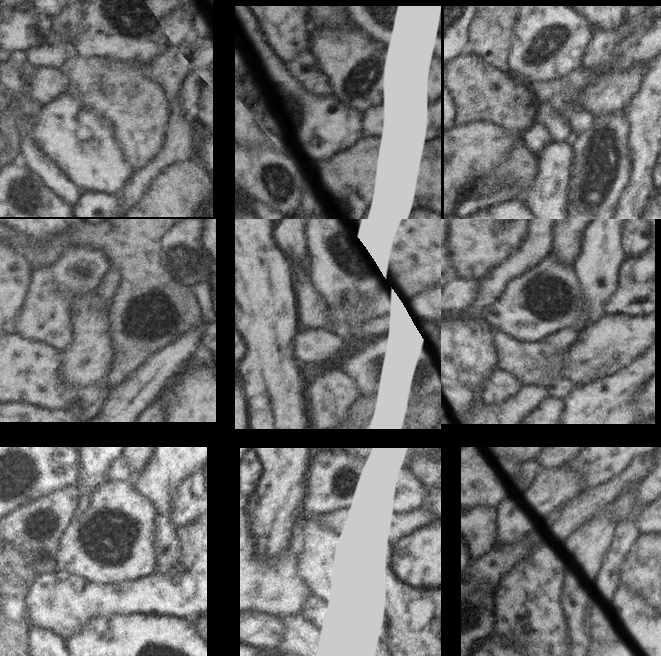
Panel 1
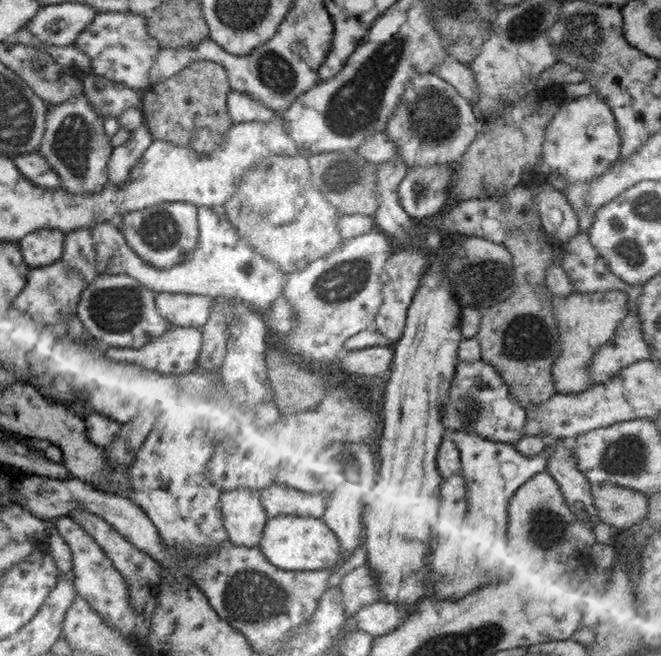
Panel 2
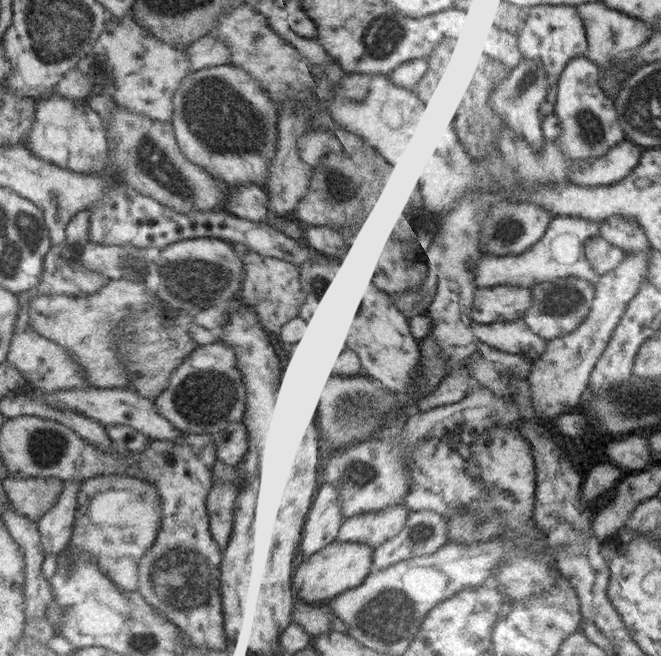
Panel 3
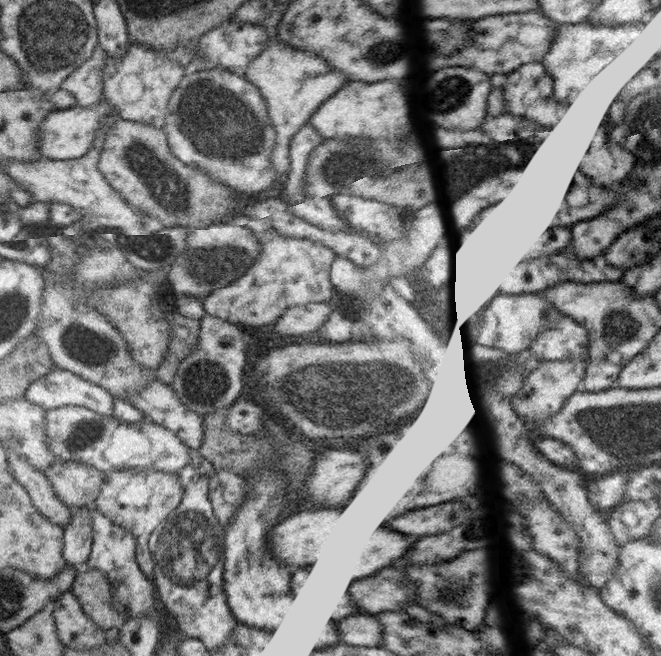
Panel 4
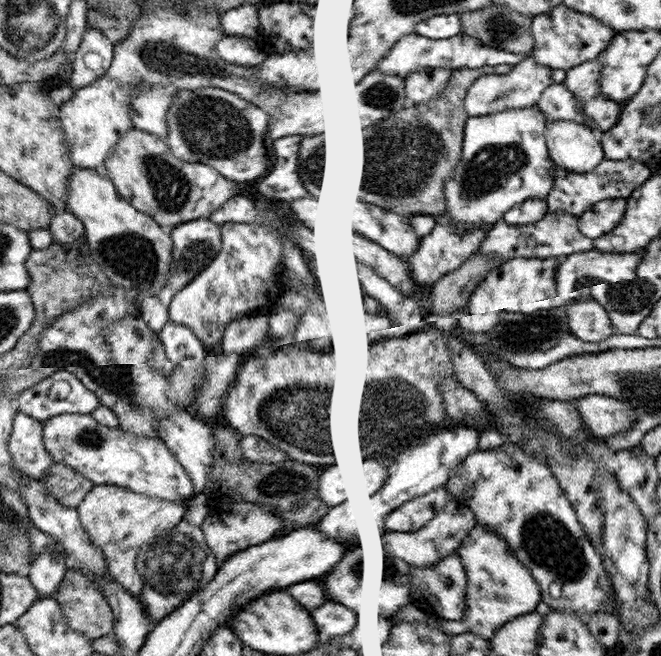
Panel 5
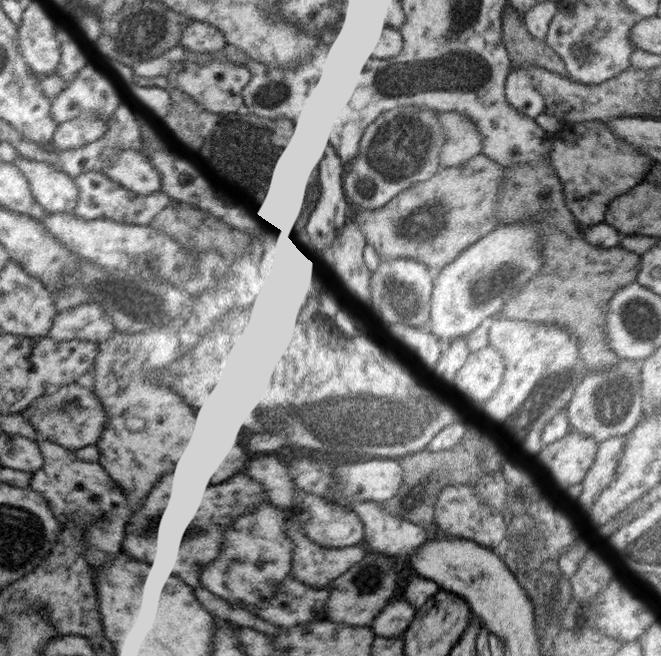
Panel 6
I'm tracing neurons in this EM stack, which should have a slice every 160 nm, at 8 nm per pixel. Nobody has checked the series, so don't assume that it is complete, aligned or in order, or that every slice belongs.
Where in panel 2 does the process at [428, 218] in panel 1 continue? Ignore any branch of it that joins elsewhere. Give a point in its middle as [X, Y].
[222, 265]

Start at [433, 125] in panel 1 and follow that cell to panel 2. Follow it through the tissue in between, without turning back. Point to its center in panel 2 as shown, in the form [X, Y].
[240, 110]

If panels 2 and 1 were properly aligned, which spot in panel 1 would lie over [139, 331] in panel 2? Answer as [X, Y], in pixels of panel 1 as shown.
[525, 318]

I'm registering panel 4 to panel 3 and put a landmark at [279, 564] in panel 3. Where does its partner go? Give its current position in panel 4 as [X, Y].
[276, 521]

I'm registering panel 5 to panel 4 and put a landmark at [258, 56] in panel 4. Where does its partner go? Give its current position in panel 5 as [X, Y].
[252, 71]

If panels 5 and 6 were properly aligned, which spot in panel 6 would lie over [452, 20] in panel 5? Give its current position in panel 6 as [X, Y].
[189, 29]

